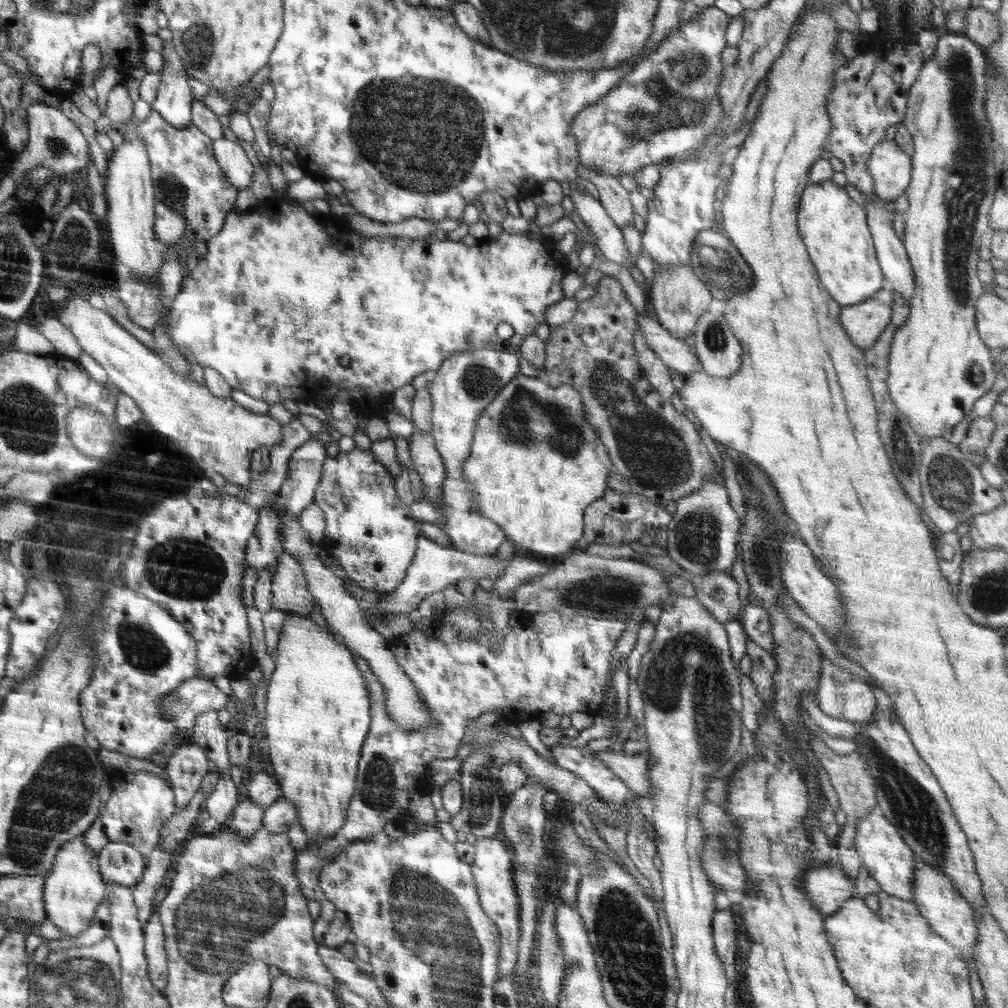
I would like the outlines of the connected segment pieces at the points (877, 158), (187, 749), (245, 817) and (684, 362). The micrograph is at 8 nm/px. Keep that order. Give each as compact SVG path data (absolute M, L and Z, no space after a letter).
M884 139L872 149L868 171L874 180L876 196L886 201L897 200L911 180L911 156L894 140Z
M190 740L176 745L168 757L167 778L175 794L176 810L182 812L209 773L206 751Z
M244 786L238 790L238 803L233 811L233 818L228 826L236 830L242 837L250 837L262 827L262 818L265 810L252 804L244 793Z
M638 315L638 324L642 328L640 332L642 332L646 344L650 344L650 350L654 350L656 356L670 370L674 370L684 376L692 372L702 375L698 356L695 356L684 340L674 338L659 321L655 321L646 315Z

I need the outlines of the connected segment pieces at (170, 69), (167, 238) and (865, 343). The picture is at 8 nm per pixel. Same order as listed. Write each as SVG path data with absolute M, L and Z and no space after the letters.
M166 43L162 49L163 69L156 99L151 108L156 110L170 126L188 128L190 126L193 96L188 86L188 74L184 72L182 60L174 46Z
M160 201L154 204L154 212L154 233L162 244L174 243L182 236L182 232L186 232L186 215L174 211Z
M885 285L864 302L842 306L840 324L856 346L864 350L878 340L882 330L891 322L892 302L892 288Z

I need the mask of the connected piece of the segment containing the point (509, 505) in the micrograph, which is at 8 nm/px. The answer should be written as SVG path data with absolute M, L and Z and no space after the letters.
M518 374L510 383L506 384L505 388L500 390L491 405L484 409L484 412L478 417L473 435L472 450L468 459L462 463L462 470L464 470L464 480L468 482L468 486L472 490L476 512L480 516L490 518L494 524L498 524L506 534L506 540L514 542L522 554L531 552L532 554L538 554L538 556L549 557L576 551L577 542L583 538L583 518L586 506L604 495L606 487L608 487L608 475L615 472L615 467L606 452L604 444L596 437L590 424L586 423L586 412L584 412L580 394L575 392L574 388L571 388L568 384L563 384L560 387L550 387L548 380L545 378L530 378Z

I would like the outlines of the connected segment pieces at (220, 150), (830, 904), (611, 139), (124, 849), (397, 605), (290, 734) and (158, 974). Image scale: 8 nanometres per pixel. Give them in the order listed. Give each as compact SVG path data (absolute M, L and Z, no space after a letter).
M226 137L220 138L213 141L212 152L215 154L221 172L229 180L229 184L236 186L239 190L250 187L254 180L254 167L238 143Z
M834 860L826 867L807 870L799 882L813 908L824 918L834 915L856 890L856 881L848 879L839 865Z
M708 7L695 20L679 24L662 43L628 70L616 88L610 89L602 99L578 112L570 123L570 134L578 144L579 163L592 172L604 172L618 177L633 174L648 165L662 163L685 156L696 150L710 134L717 132L724 114L720 97L716 96L725 64L721 53L726 48L726 32L732 18L726 12Z
M109 842L98 854L106 889L111 884L134 887L141 883L148 867L147 856L132 844Z
M424 535L417 537L417 546L414 558L406 569L406 576L400 583L399 588L392 592L384 593L384 599L378 602L377 607L382 616L392 617L396 612L406 610L411 612L418 608L425 596L433 592L443 591L449 584L457 583L464 578L479 580L480 578L490 578L496 580L504 575L504 569L508 565L508 560L498 560L496 553L478 556L468 552L462 552L452 547L442 546Z
M286 612L276 654L275 669L267 686L264 718L267 767L278 777L282 797L298 807L296 821L306 833L307 844L313 844L332 837L346 819L348 803L354 794L360 751L371 723L370 697L351 651L328 633L328 627L310 621L307 614Z
M154 910L144 928L145 956L148 964L148 977L156 991L163 992L167 986L168 956L164 952L164 930Z

